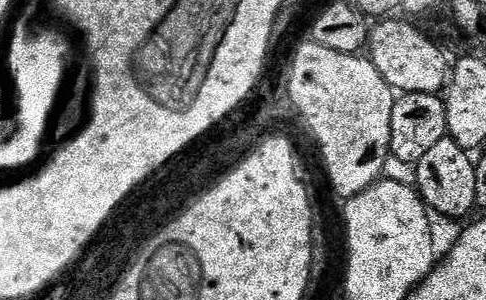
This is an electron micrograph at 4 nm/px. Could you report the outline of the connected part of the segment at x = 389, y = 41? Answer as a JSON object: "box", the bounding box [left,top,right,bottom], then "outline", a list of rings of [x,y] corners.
{"box":[368,20,448,94],"outline":[[[382,20],[368,34],[368,57],[391,90],[402,94],[438,94],[448,82],[446,54],[410,22]]]}

